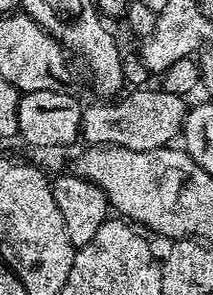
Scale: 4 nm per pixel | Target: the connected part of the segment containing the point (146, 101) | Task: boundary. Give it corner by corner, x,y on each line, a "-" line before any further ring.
132,89
119,97
87,104
80,126
83,142
93,147
121,147
135,151
169,146
175,140
172,138
183,132
189,104
185,96
166,93
163,89
148,90

